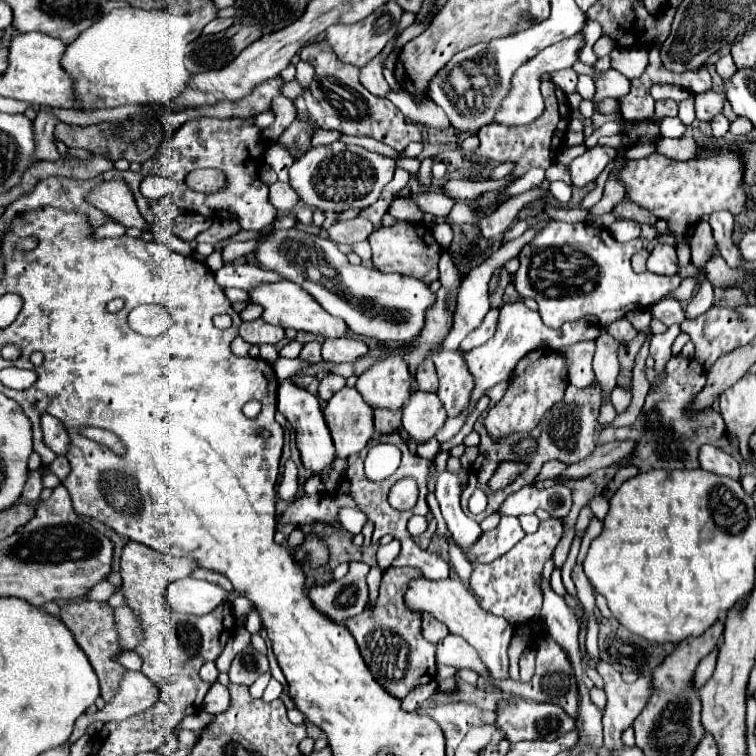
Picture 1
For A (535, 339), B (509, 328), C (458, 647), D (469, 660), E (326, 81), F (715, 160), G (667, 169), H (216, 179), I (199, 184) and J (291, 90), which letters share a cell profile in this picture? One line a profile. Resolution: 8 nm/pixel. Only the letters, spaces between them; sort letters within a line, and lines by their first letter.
A B
C D
E
F G
H I
J

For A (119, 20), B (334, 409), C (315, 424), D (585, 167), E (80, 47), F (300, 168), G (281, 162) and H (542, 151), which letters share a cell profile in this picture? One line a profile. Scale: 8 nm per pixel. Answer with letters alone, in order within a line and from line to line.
A E
B
C
D
F
G
H

